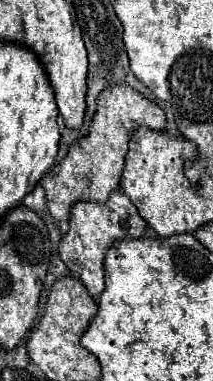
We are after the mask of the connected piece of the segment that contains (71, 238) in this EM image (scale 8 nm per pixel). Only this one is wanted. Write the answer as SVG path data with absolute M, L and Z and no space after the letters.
M113 190L107 198L107 202L75 202L71 208L71 218L69 218L69 230L61 234L59 240L59 256L65 262L65 266L81 278L85 288L93 298L103 292L105 282L103 282L103 258L107 248L115 240L123 238L139 238L143 236L147 224L139 216L137 208L121 190Z

